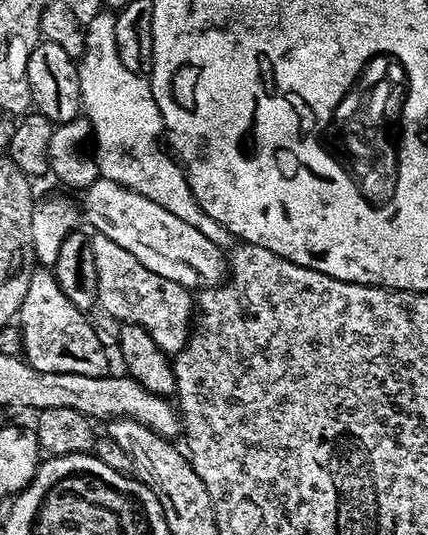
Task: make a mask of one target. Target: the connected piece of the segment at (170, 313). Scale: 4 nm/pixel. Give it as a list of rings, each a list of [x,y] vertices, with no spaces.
[[[105,235],[95,236],[93,247],[98,276],[97,304],[103,305],[107,315],[115,317],[118,323],[144,327],[164,352],[177,355],[185,347],[196,317],[196,301],[191,290],[148,271],[136,255],[124,251],[124,247],[112,243]]]

